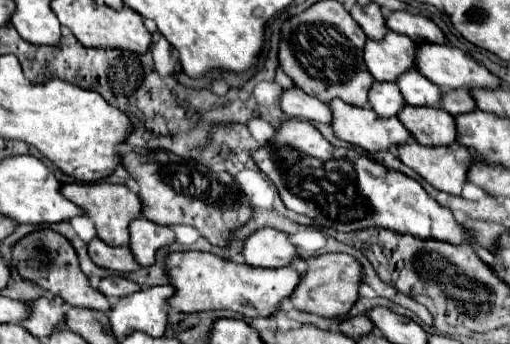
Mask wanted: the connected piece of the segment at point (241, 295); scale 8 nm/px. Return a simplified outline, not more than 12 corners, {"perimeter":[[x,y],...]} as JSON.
{"perimeter":[[203,251],[171,253],[183,313],[271,317],[301,281]]}

